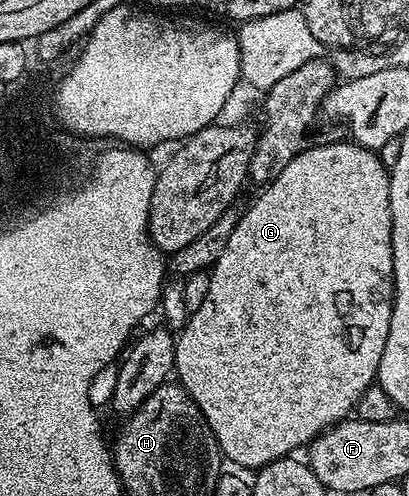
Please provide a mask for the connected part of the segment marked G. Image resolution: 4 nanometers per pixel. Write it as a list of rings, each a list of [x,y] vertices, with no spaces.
[[[352,140],[345,141],[329,141],[326,145],[313,145],[301,150],[295,155],[295,159],[291,159],[291,163],[287,163],[287,167],[283,167],[283,171],[279,171],[279,175],[274,177],[268,185],[260,190],[261,193],[249,205],[246,213],[242,212],[235,223],[235,231],[231,231],[231,239],[227,239],[227,247],[223,247],[223,255],[219,255],[219,259],[213,264],[209,273],[211,279],[211,287],[207,291],[207,299],[203,299],[199,311],[189,314],[188,321],[180,332],[176,334],[177,342],[177,359],[175,362],[175,377],[183,388],[191,395],[191,399],[195,399],[195,403],[199,407],[199,411],[203,415],[203,419],[209,425],[209,430],[215,435],[217,445],[221,449],[221,456],[226,462],[234,461],[242,470],[250,469],[256,471],[262,469],[267,463],[278,461],[280,457],[288,457],[296,454],[297,448],[308,446],[320,433],[326,429],[332,429],[333,426],[339,424],[340,421],[346,420],[356,410],[357,401],[363,395],[363,391],[367,391],[369,385],[374,384],[377,379],[377,368],[379,367],[379,359],[383,355],[383,343],[387,343],[387,327],[391,327],[391,311],[393,310],[393,216],[391,215],[391,207],[389,206],[389,175],[390,170],[386,169],[382,163],[380,156],[374,150],[365,149],[362,145],[354,143]]]

